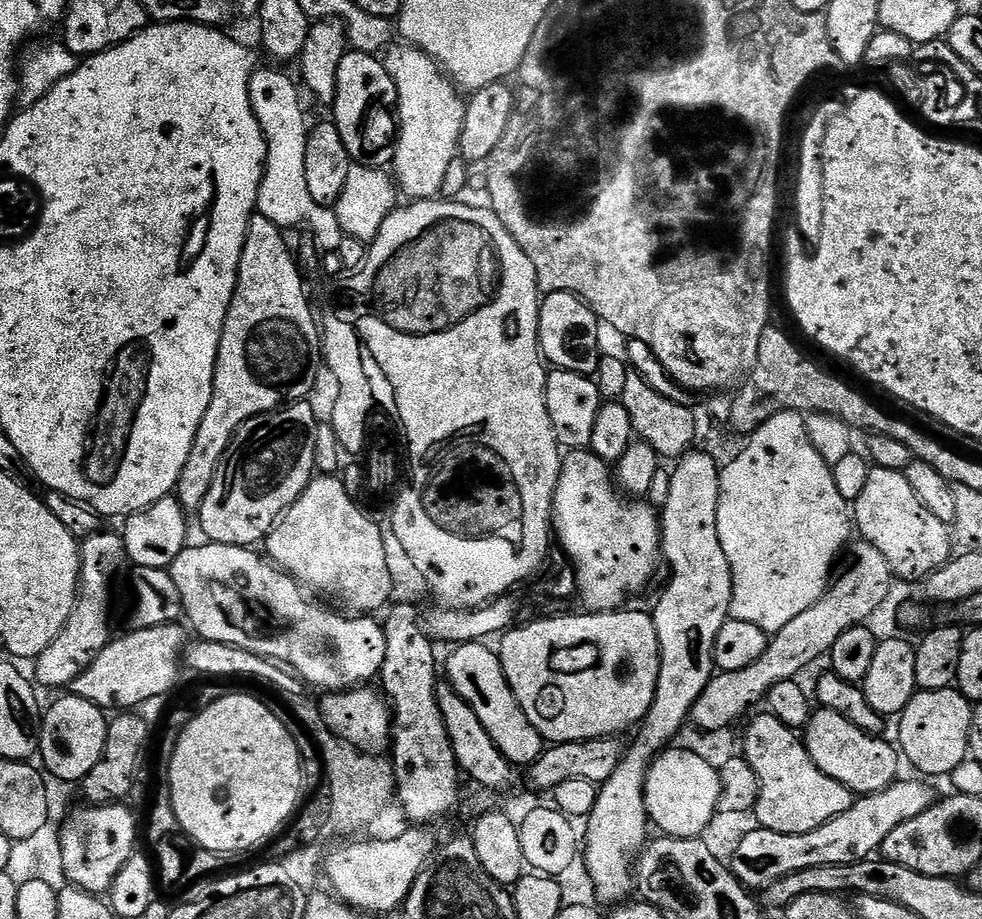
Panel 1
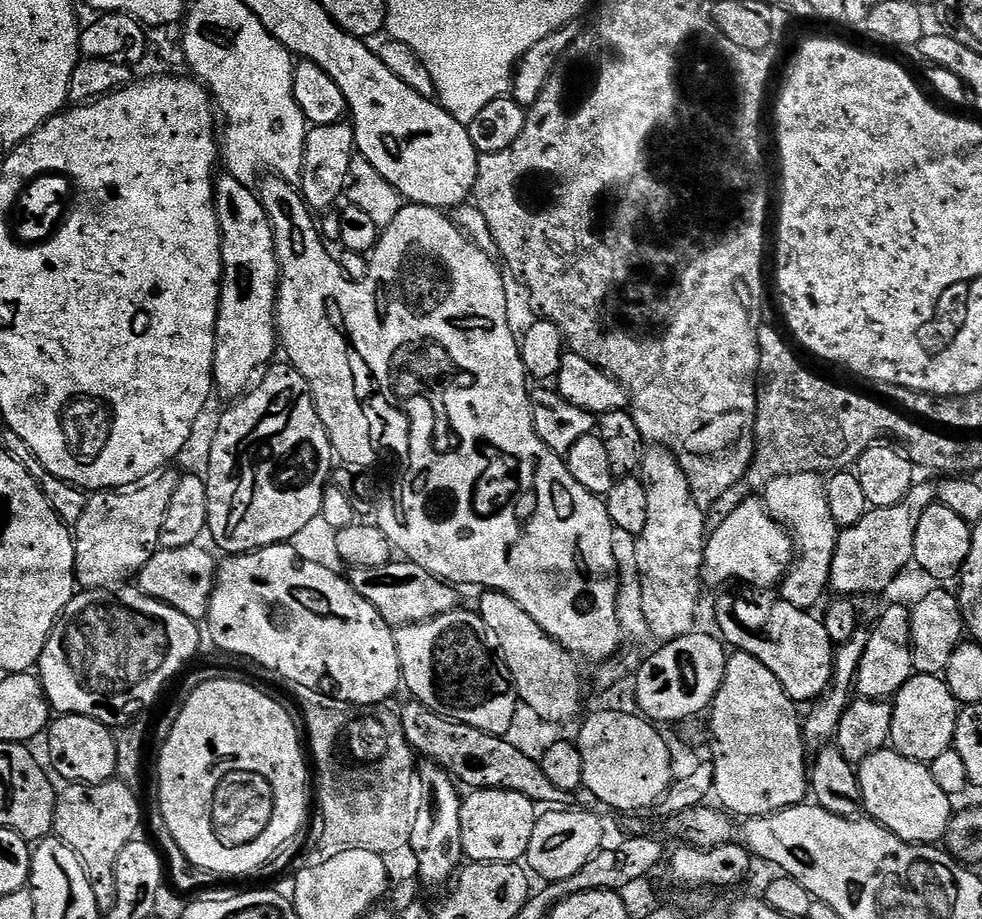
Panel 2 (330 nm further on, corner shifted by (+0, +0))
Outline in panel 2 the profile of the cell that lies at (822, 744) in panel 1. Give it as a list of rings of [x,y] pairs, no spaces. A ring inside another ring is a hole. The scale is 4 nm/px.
[[[885,746],[859,761],[856,777],[864,799],[864,812],[876,823],[881,824],[883,828],[890,829],[896,837],[908,844],[936,846],[943,841],[948,823],[952,821],[954,815],[954,807],[952,808],[954,800],[938,787],[938,782],[934,782],[934,774],[929,765],[906,758],[895,748]]]

